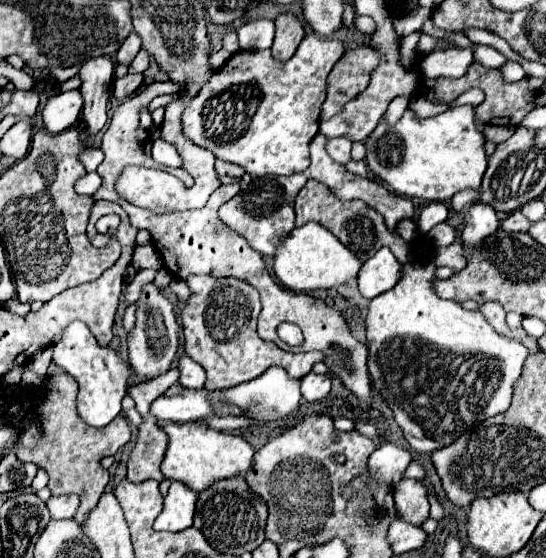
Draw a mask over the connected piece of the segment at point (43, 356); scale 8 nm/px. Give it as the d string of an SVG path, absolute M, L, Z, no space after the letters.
M53 345L46 347L46 351L38 351L38 355L32 357L30 361L30 369L38 371L38 375L46 375L48 367L50 367L50 359L52 359Z

